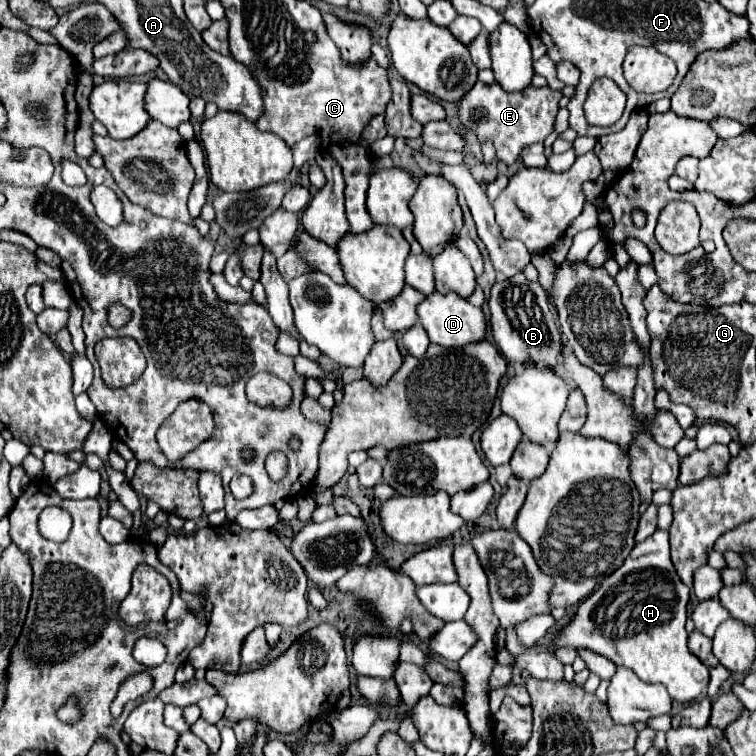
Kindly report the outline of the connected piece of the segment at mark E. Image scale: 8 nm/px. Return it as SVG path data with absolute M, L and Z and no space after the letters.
M478 80L472 92L468 92L468 96L464 96L464 100L458 104L460 120L468 130L478 134L480 142L492 140L496 146L498 160L510 166L518 160L520 150L524 146L544 142L544 138L552 132L560 98L562 92L552 90L548 86L546 88L530 86L522 92L508 94L504 88L500 88L500 84L484 84Z

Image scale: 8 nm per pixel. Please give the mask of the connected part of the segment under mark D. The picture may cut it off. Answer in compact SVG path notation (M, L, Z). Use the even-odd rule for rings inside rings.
M434 292L432 296L428 296L420 308L418 308L418 316L420 316L420 324L424 326L424 330L430 336L430 342L440 344L444 348L456 348L456 346L466 346L472 342L480 342L486 336L486 316L480 308L472 306L468 300L448 292L448 294L440 294Z

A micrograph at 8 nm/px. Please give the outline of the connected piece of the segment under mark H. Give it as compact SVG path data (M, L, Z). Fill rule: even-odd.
M650 504L640 518L638 544L628 560L588 600L580 602L576 616L558 632L554 646L572 646L602 654L616 666L632 670L644 682L664 684L672 700L692 702L706 692L710 676L708 668L686 646L688 632L684 624L690 588L676 576L670 560L668 532L656 530L656 518L658 508Z

